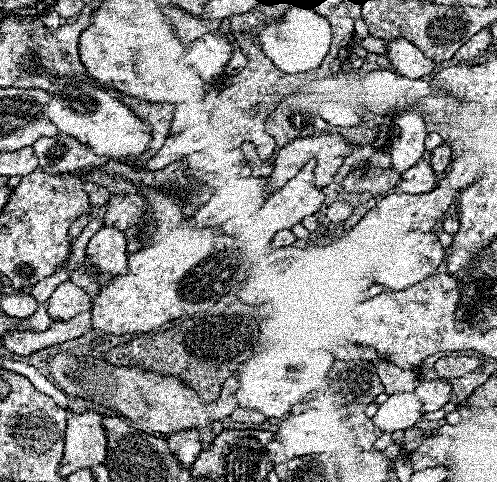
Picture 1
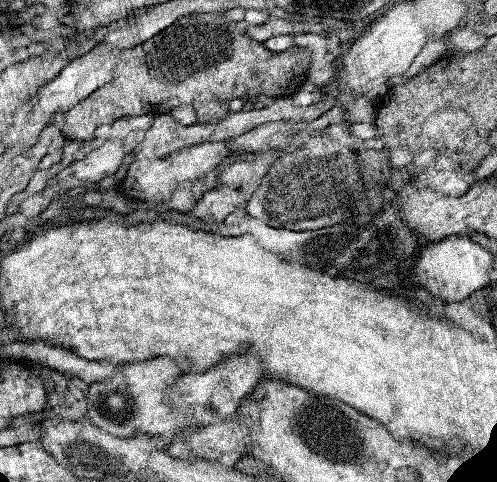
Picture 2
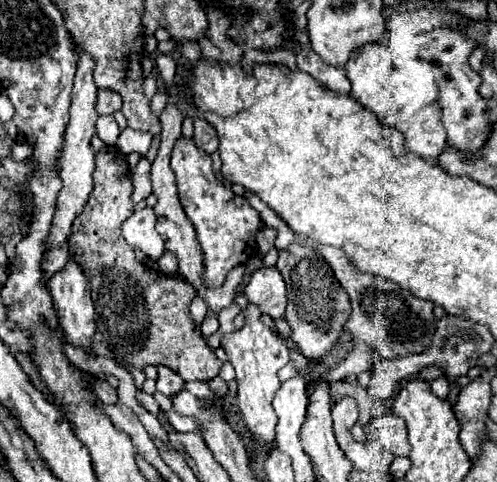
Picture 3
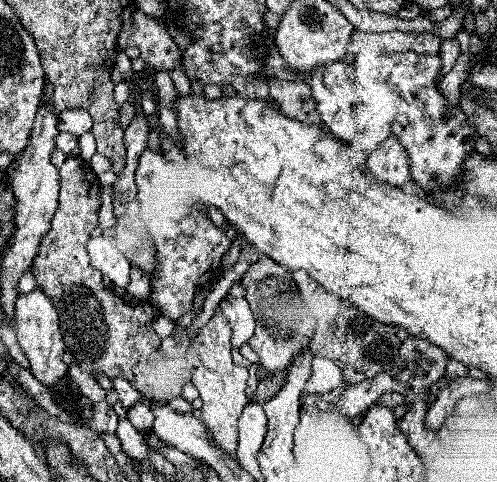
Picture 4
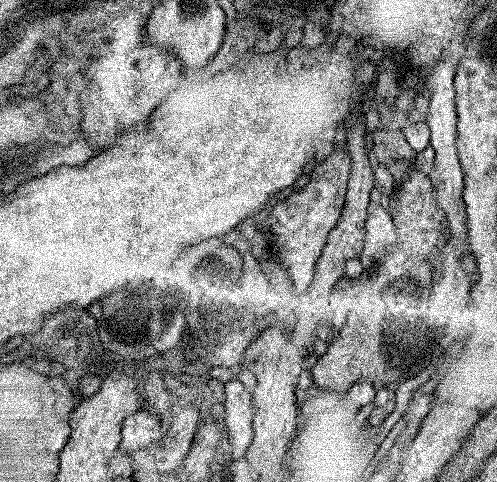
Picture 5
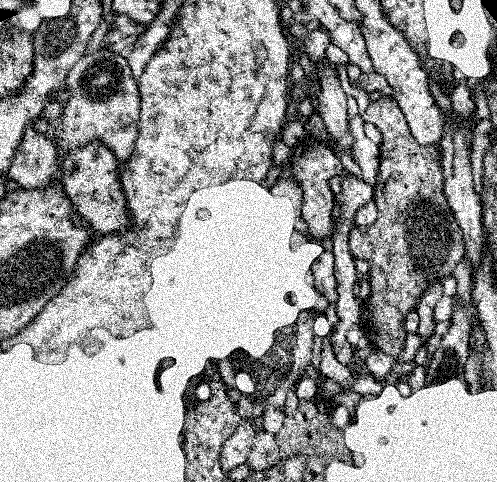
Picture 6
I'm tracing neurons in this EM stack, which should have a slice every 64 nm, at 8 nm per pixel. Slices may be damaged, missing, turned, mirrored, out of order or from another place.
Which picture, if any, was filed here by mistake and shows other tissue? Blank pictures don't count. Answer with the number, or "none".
1

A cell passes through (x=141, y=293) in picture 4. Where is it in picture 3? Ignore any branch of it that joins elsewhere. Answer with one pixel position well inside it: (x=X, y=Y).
(x=167, y=265)

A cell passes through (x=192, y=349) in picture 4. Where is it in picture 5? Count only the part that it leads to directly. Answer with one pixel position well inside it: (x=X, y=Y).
(x=277, y=366)

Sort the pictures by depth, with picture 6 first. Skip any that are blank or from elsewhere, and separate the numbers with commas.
6, 2, 5, 3, 4

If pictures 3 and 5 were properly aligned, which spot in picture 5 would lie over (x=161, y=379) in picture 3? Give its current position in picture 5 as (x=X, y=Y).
(x=370, y=389)

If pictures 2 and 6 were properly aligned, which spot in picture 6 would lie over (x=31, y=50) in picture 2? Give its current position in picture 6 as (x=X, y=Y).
(x=464, y=81)

